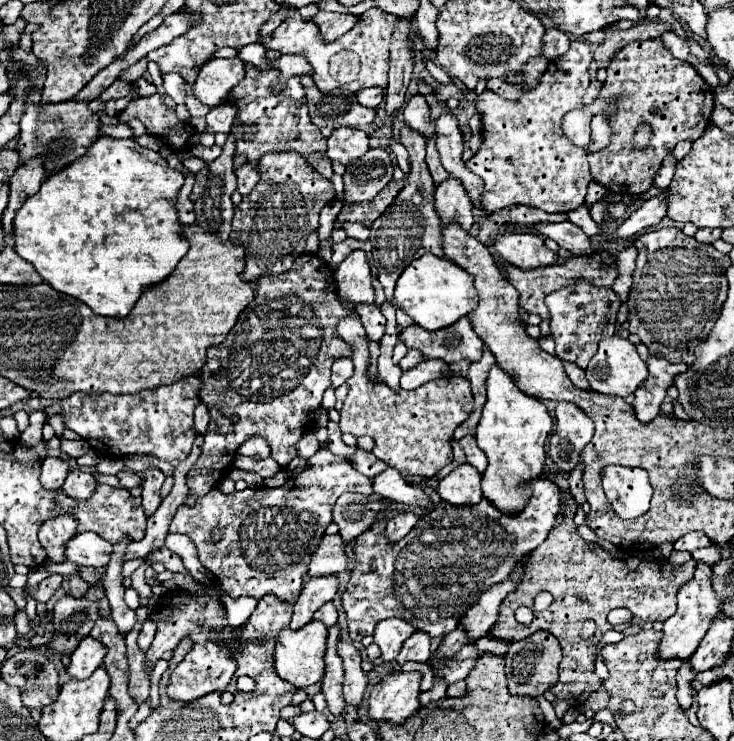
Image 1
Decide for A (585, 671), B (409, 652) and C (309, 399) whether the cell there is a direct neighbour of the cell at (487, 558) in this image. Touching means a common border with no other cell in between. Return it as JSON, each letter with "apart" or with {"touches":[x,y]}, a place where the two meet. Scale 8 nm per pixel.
{"A":{"touches":[543,540]},"B":{"touches":[424,631]},"C":"apart"}

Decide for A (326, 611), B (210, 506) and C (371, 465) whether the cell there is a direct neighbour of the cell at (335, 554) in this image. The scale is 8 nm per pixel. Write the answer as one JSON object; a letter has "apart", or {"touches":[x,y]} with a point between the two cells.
{"A":"apart","B":{"touches":[312,555]},"C":"apart"}

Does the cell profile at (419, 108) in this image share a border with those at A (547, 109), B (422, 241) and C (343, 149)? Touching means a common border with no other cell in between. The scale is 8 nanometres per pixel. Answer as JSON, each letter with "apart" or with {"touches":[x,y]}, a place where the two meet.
{"A":"apart","B":{"touches":[416,131]},"C":"apart"}

